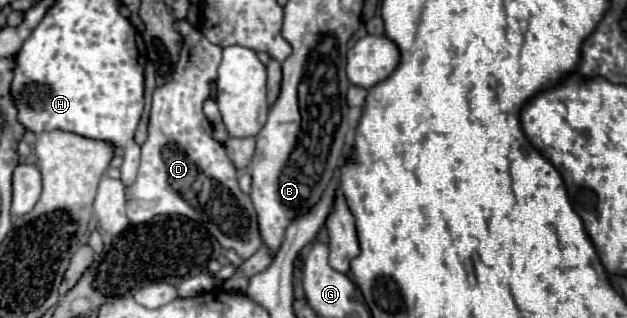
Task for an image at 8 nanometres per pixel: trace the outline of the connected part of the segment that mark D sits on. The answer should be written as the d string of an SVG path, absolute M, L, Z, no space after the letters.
M179 21L175 27L183 35L181 59L173 79L153 93L137 181L127 189L127 217L131 223L147 223L161 213L189 217L205 225L223 249L235 249L241 259L247 259L261 247L255 209L249 195L241 193L237 171L225 147L211 137L211 123L203 115L203 99L211 95L211 83L221 63L221 47L209 43L187 21Z

